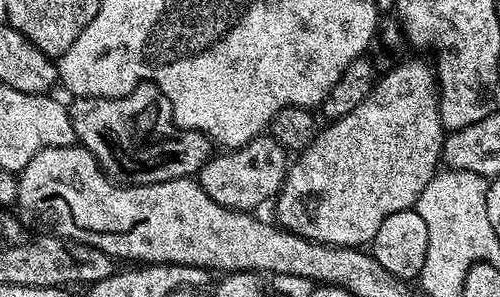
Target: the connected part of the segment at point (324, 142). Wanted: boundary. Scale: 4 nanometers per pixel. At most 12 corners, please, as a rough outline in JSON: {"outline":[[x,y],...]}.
{"outline":[[408,58],[288,166],[284,231],[362,248],[440,170],[439,81]]}

